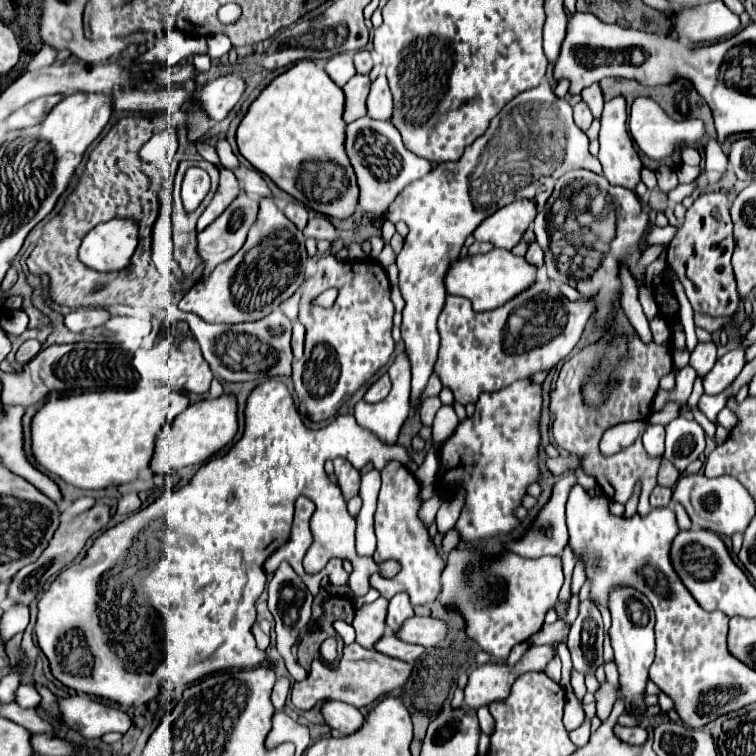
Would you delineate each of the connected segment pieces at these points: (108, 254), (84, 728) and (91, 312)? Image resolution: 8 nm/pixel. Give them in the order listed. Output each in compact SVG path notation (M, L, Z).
M116 218L98 224L92 228L80 246L80 260L100 272L114 272L114 270L124 270L130 264L130 258L138 246L138 224L132 218Z
M84 694L60 698L60 710L64 722L88 740L102 738L108 732L124 734L130 728L130 718L126 712L108 708Z
M78 308L72 310L64 316L64 324L68 330L72 332L82 332L86 328L94 328L94 326L104 326L104 322L110 318L110 314L102 308Z

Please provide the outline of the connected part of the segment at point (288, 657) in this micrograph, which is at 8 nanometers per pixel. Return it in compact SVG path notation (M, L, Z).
M280 562L272 580L268 582L268 608L270 608L270 612L274 616L274 622L276 622L274 630L276 630L278 652L282 654L286 668L295 681L301 681L307 677L305 669L298 664L292 655L292 646L298 642L300 634L312 622L312 600L314 600L312 594L304 586L302 578L292 570L292 566L288 562Z

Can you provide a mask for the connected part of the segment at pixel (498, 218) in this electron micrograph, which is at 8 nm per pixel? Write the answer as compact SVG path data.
M518 200L484 218L474 232L474 238L478 242L490 242L494 248L512 250L534 218L536 202Z

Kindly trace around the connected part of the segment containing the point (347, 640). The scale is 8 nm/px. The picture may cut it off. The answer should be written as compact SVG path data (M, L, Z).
M336 620L332 626L334 626L336 634L344 640L344 644L352 644L354 642L354 630L352 630L350 624L346 624L344 620Z

